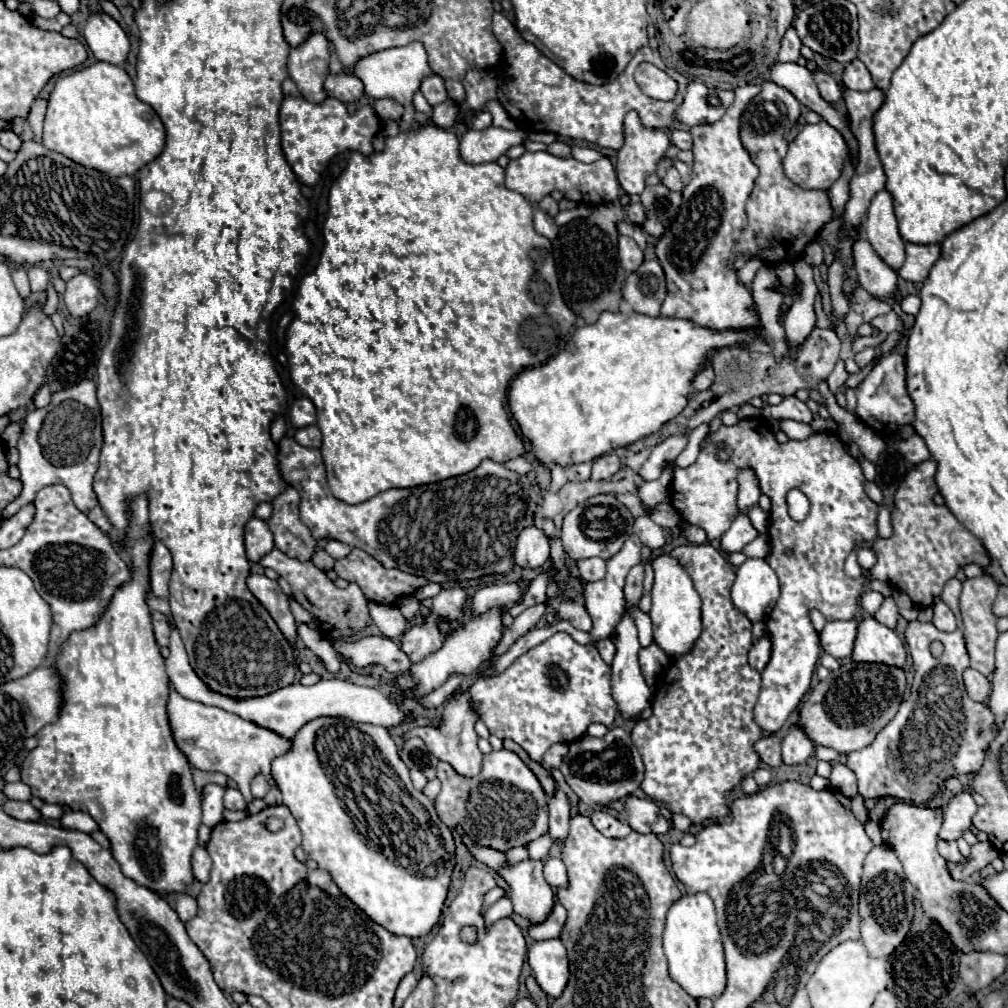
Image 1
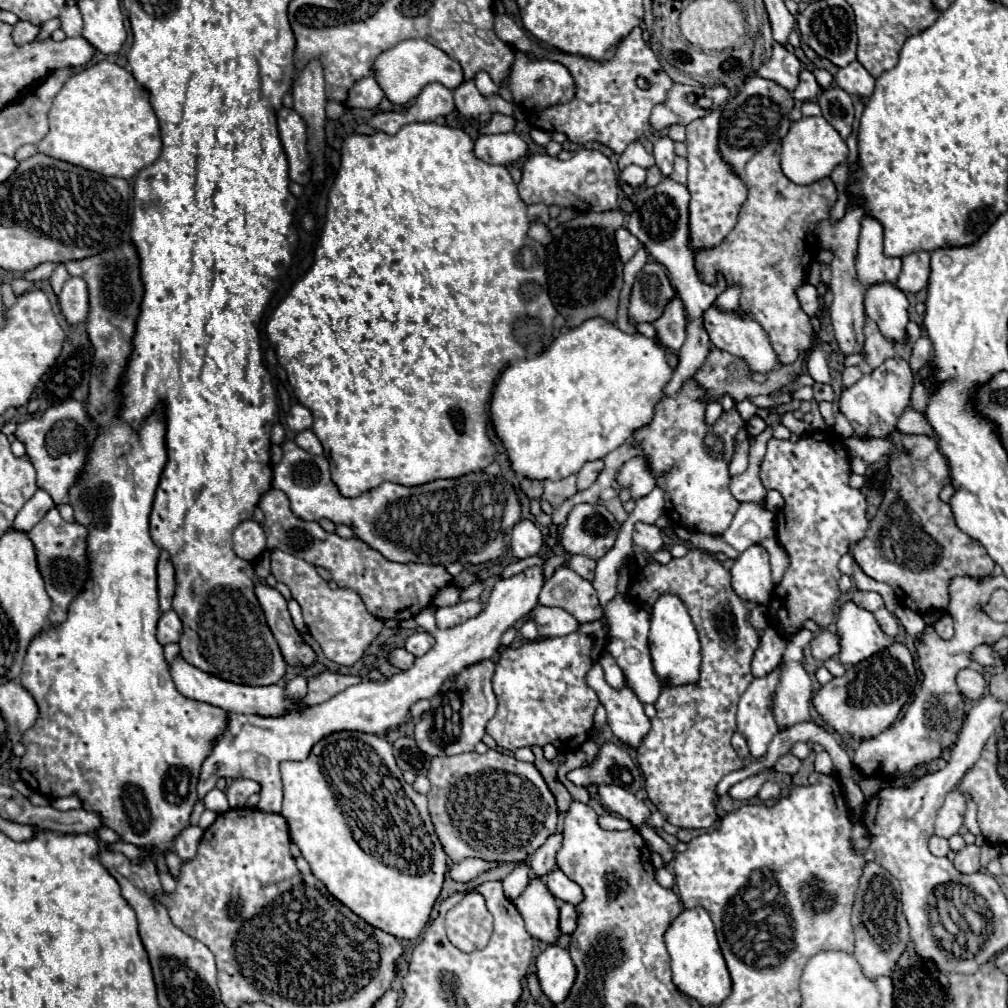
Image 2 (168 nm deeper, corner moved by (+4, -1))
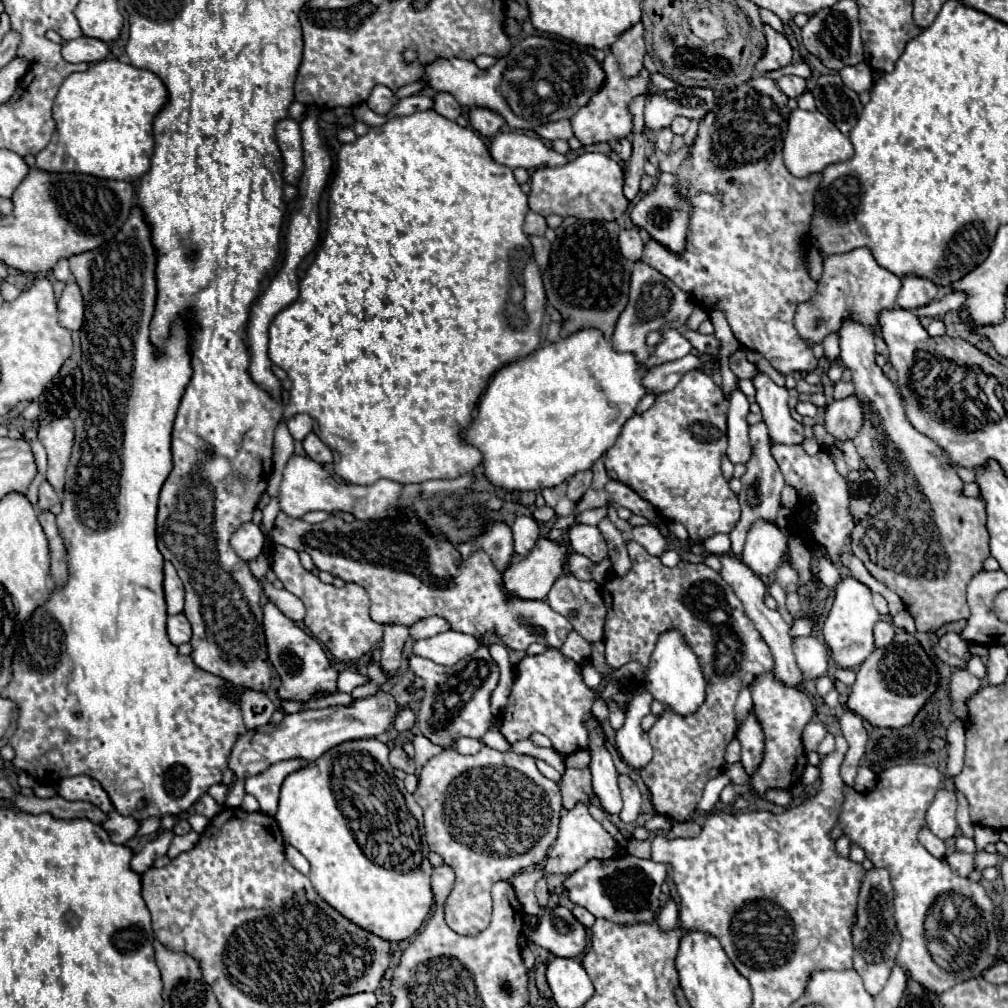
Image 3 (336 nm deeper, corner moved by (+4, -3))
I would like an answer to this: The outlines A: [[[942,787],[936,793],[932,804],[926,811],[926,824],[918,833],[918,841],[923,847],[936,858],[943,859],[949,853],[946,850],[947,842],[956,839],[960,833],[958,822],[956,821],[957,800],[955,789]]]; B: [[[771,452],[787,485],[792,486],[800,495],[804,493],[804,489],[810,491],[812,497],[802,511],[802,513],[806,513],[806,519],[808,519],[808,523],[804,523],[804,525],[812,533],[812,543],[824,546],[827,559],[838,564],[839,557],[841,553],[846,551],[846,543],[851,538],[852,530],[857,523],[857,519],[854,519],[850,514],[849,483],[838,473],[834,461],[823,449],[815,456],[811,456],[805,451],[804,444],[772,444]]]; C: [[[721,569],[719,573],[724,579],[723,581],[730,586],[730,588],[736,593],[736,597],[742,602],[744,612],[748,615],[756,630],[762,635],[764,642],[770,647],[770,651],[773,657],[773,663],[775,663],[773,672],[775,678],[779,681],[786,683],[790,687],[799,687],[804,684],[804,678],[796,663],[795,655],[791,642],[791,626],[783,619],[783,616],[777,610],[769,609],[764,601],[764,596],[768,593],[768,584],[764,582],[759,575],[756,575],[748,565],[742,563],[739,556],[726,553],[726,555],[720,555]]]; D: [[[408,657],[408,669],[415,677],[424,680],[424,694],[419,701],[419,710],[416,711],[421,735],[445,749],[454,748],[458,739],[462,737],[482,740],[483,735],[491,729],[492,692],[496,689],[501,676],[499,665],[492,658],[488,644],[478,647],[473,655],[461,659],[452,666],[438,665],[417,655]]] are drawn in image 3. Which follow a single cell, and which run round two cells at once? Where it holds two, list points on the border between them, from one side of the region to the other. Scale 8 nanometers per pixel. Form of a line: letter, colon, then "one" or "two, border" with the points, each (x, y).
A: two, border (925, 826), (936, 835), (946, 842)
B: one
C: one
D: one

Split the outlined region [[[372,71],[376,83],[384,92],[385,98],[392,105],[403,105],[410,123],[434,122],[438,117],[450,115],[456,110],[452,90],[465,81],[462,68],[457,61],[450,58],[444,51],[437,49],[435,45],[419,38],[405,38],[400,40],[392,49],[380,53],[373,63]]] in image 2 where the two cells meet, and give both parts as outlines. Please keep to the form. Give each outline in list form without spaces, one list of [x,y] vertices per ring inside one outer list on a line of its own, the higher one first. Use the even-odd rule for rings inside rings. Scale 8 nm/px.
[[[405,38],[392,49],[380,53],[373,63],[372,71],[385,98],[392,105],[404,107],[415,101],[418,94],[429,83],[441,83],[447,89],[454,90],[465,81],[462,68],[457,61],[450,58],[444,51],[437,49],[435,45],[419,38]]]
[[[429,83],[418,94],[416,100],[411,102],[409,106],[405,107],[408,122],[434,122],[438,117],[446,117],[456,110],[452,90],[447,89],[441,83]]]

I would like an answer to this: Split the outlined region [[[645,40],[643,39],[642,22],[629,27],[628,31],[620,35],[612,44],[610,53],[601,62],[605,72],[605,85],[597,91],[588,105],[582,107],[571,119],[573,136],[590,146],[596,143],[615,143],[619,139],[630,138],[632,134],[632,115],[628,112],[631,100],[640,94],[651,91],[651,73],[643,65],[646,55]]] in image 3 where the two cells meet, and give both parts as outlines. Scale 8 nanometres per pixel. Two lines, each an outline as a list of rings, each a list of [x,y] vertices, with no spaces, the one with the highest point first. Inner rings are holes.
[[[638,22],[633,27],[629,27],[628,31],[620,35],[620,38],[609,47],[612,55],[617,59],[624,79],[637,77],[645,68],[642,63],[644,55],[647,54],[644,43],[642,22]]]
[[[610,52],[601,62],[605,72],[605,85],[597,91],[588,105],[582,107],[571,119],[573,136],[584,144],[590,146],[596,143],[615,143],[619,139],[630,138],[632,134],[632,115],[628,112],[631,100],[640,94],[651,91],[651,73],[643,68],[637,77],[624,79],[621,75],[617,59]]]

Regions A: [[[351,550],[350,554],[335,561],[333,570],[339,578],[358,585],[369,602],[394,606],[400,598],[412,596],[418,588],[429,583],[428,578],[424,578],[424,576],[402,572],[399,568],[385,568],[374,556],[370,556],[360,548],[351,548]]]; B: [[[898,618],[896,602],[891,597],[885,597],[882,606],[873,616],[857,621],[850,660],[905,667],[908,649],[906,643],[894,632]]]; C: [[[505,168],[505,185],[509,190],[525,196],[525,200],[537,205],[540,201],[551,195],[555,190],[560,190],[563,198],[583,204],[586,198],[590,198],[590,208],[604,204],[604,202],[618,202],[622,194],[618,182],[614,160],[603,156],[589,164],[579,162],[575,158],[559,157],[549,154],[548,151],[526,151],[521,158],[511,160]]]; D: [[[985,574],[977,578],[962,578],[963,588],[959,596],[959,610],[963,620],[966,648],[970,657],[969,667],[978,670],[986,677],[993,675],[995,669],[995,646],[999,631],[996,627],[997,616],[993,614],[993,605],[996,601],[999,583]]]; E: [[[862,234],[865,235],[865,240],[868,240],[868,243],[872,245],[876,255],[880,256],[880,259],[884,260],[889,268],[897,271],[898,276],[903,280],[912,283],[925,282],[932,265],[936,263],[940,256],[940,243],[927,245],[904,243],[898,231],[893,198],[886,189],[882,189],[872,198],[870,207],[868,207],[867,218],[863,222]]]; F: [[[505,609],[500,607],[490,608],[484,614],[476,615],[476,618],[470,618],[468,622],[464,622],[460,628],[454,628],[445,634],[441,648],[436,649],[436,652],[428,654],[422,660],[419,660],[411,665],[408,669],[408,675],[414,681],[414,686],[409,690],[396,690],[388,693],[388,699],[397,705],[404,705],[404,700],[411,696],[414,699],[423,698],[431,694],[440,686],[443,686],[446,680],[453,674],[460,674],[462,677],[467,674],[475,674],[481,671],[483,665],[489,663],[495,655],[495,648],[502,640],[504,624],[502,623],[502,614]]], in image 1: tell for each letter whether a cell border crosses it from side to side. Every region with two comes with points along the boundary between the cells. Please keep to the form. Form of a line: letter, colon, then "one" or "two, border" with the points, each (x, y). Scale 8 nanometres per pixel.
A: one
B: two, border (872, 617), (875, 617), (894, 630)
C: one
D: one
E: two, border (905, 243), (905, 257), (897, 271)
F: one

